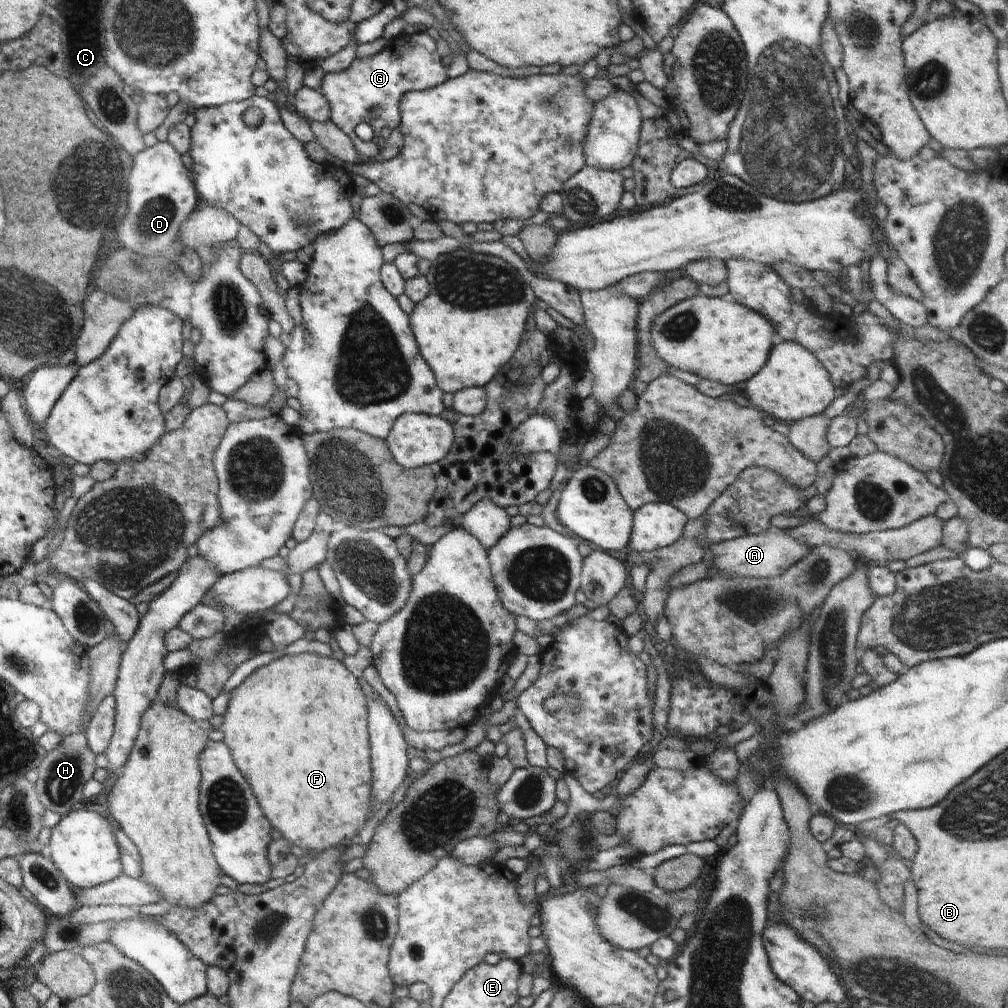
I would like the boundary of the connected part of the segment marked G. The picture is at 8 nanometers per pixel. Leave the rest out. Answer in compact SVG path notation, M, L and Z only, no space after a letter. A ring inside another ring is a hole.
M426 31L412 35L402 33L390 40L377 54L356 57L346 69L324 73L320 91L331 108L329 119L348 135L362 158L374 158L380 150L377 145L380 130L384 126L393 129L400 124L400 99L410 91L425 91L441 85L447 79L447 68L441 59L435 41ZM376 106L380 106L382 112L372 117L370 108ZM361 122L367 122L373 128L374 136L370 141L362 141L354 132Z

